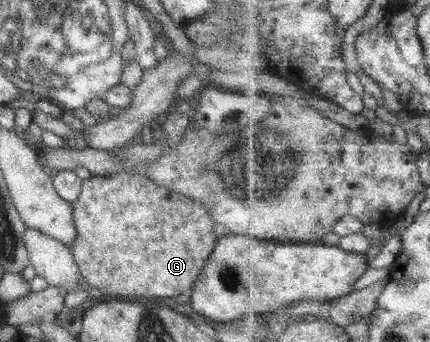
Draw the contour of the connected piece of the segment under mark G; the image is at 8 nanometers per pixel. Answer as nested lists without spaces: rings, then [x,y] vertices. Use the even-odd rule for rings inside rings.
[[[118,172],[112,176],[106,177],[90,177],[87,180],[82,180],[80,194],[78,198],[71,203],[73,208],[73,223],[75,226],[74,244],[72,244],[71,255],[73,261],[78,267],[79,275],[91,288],[96,288],[102,295],[106,296],[123,296],[123,297],[139,297],[139,296],[153,296],[160,298],[170,298],[182,294],[184,290],[188,290],[193,285],[195,278],[198,276],[200,269],[210,252],[214,249],[218,234],[221,234],[214,221],[208,216],[206,209],[198,203],[193,203],[186,196],[172,189],[156,185],[154,182],[145,179],[143,176],[138,176],[132,172]]]

